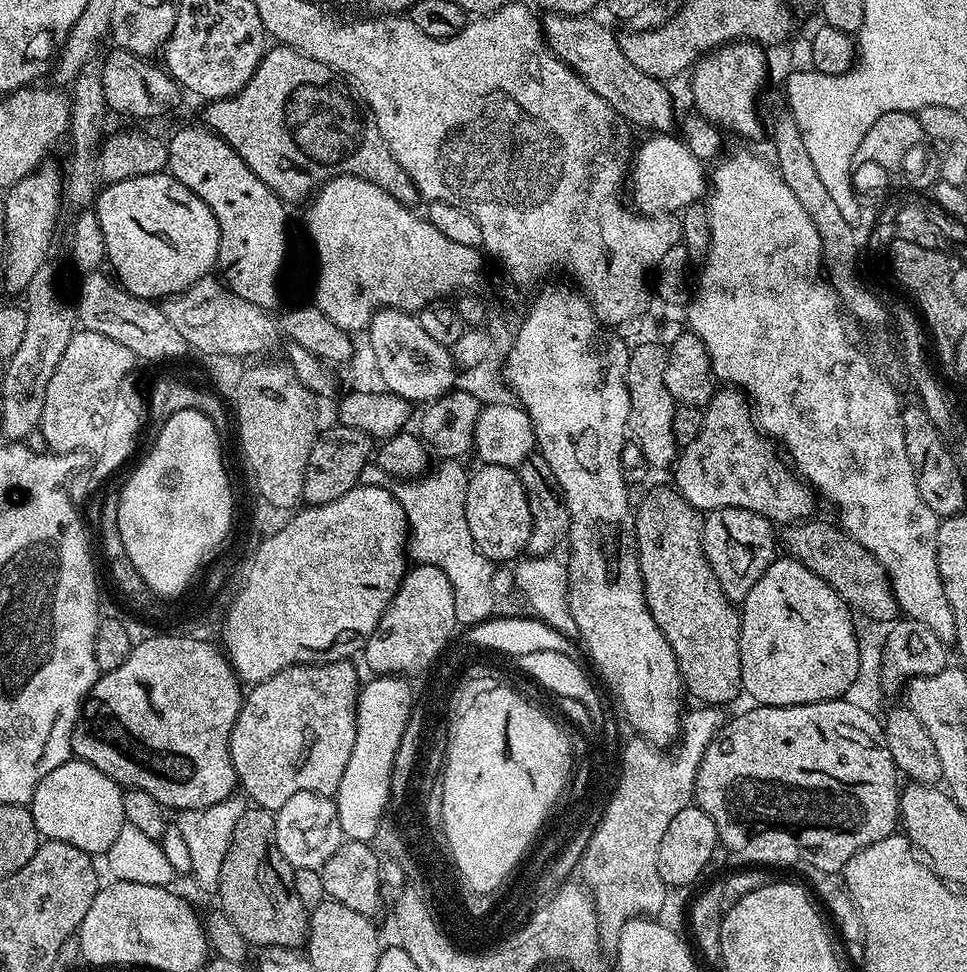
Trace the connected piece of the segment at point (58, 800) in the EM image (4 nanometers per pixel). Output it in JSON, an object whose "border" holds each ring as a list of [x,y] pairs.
{"border":[[[70,758],[62,766],[58,766],[42,778],[42,782],[35,788],[28,807],[41,837],[68,842],[91,856],[98,856],[98,854],[102,856],[108,852],[110,846],[118,838],[118,834],[126,826],[123,797],[123,787],[113,782],[108,775],[102,774],[93,764],[86,763],[79,758]]]}

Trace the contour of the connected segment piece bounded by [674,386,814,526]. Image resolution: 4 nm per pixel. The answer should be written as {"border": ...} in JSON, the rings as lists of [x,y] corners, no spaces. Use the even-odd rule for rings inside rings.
{"border":[[[731,386],[721,387],[713,391],[712,400],[704,409],[704,425],[698,438],[683,445],[676,457],[674,487],[682,498],[686,498],[686,502],[690,502],[690,506],[700,509],[704,514],[713,512],[715,508],[741,508],[765,516],[776,526],[795,524],[813,515],[814,492],[811,487],[802,486],[801,481],[790,471],[789,465],[776,457],[776,452],[777,445],[760,431],[750,401],[743,391]]]}

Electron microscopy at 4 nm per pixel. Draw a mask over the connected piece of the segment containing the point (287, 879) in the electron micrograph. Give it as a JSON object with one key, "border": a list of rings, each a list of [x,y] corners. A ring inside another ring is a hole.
{"border":[[[255,806],[245,807],[242,818],[234,825],[234,838],[230,842],[230,850],[226,850],[226,859],[222,862],[220,887],[218,889],[218,908],[226,918],[234,924],[245,942],[250,946],[257,944],[257,949],[266,948],[295,948],[303,949],[308,942],[309,909],[302,906],[302,898],[294,890],[292,865],[282,858],[282,850],[278,850],[278,842],[274,834],[276,817],[264,808]]]}

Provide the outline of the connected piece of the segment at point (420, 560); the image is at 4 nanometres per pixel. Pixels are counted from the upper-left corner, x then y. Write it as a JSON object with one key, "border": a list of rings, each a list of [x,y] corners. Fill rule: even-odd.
{"border":[[[440,462],[423,476],[405,479],[395,485],[394,495],[397,502],[408,519],[408,531],[410,533],[406,545],[409,557],[413,556],[416,564],[429,564],[438,566],[446,578],[450,578],[450,586],[454,590],[454,614],[457,625],[471,626],[480,624],[483,620],[493,615],[492,606],[494,596],[492,594],[492,568],[493,561],[478,550],[474,537],[470,534],[470,526],[466,526],[466,490],[468,489],[469,469],[464,469],[460,462]]]}

